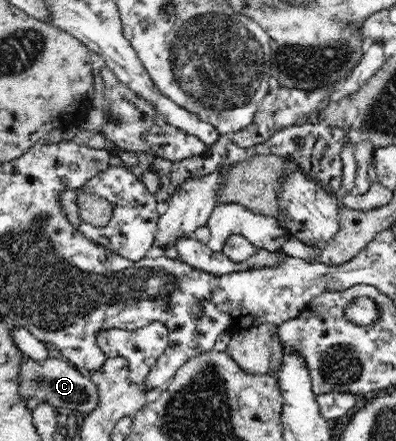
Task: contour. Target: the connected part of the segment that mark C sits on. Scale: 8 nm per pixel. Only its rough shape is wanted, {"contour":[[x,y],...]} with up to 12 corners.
{"contour":[[57,354],[23,356],[19,394],[62,414],[96,408],[96,384]]}

